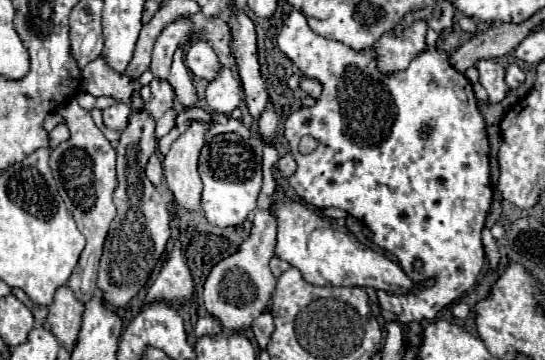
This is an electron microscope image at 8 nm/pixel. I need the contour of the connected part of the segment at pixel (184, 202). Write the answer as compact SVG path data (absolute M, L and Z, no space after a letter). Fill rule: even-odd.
M193 123L169 149L163 159L167 185L175 201L187 211L201 211L201 177L197 171L199 151L205 145L207 123Z

